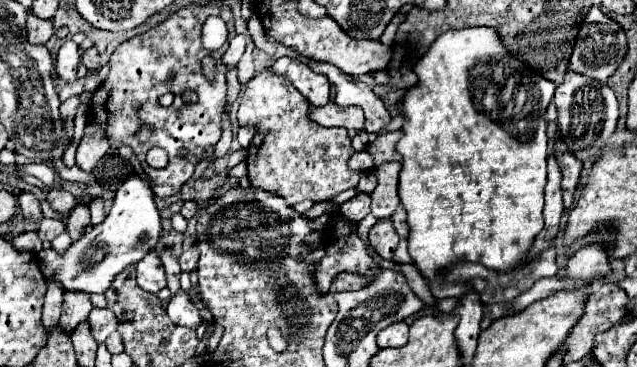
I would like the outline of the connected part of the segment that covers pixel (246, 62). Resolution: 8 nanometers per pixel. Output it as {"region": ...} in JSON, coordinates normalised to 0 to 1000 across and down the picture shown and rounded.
{"region":[[[394,101],[388,106],[386,134],[372,177],[372,215],[375,215],[375,232],[378,243],[385,243],[388,221],[400,210],[400,177],[397,177],[396,142],[400,134],[400,120]]]}

